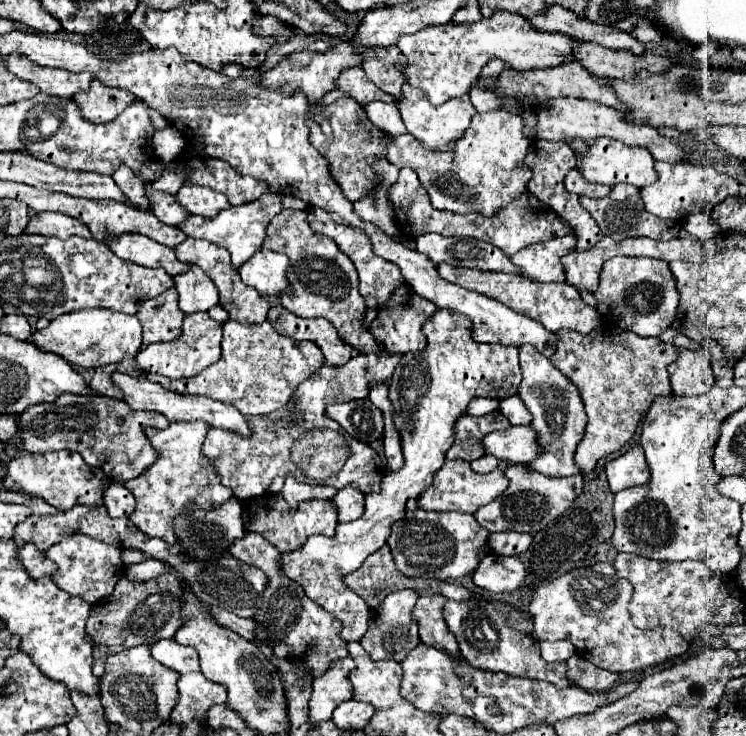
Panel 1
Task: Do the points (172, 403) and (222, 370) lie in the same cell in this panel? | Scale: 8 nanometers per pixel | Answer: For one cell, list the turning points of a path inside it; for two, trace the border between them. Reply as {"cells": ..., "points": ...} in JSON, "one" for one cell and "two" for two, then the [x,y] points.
{"cells":"two","points":[[146,374],[152,382],[160,384],[166,390],[180,394],[207,396],[214,400],[234,403],[247,415]]}

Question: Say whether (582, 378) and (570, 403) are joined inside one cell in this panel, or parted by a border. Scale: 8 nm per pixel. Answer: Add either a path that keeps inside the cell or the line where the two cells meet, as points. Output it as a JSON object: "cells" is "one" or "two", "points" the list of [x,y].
{"cells":"two","points":[[550,359],[550,362],[576,386],[587,414],[586,429],[574,456],[576,466],[581,468],[583,473]]}

